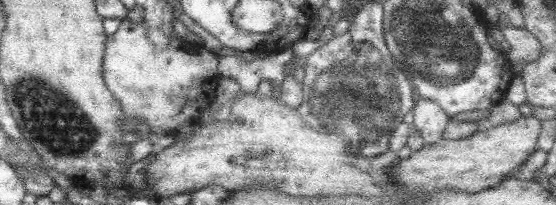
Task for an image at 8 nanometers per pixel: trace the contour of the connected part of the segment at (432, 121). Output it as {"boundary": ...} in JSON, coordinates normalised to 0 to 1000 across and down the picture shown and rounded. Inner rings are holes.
{"boundary":[[[754,478],[739,546],[745,561],[739,615],[745,644],[761,668],[763,707],[786,698],[811,585],[808,556],[772,483]]]}

